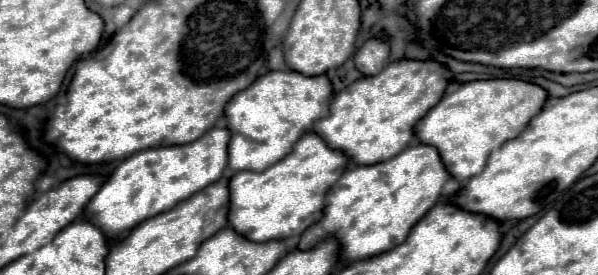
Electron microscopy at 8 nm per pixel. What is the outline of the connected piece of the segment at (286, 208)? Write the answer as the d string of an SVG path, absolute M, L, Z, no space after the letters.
M316 132L304 134L292 152L264 172L236 172L230 180L230 226L254 242L286 240L314 226L326 208L326 196L342 172L350 166L344 152L328 148Z

